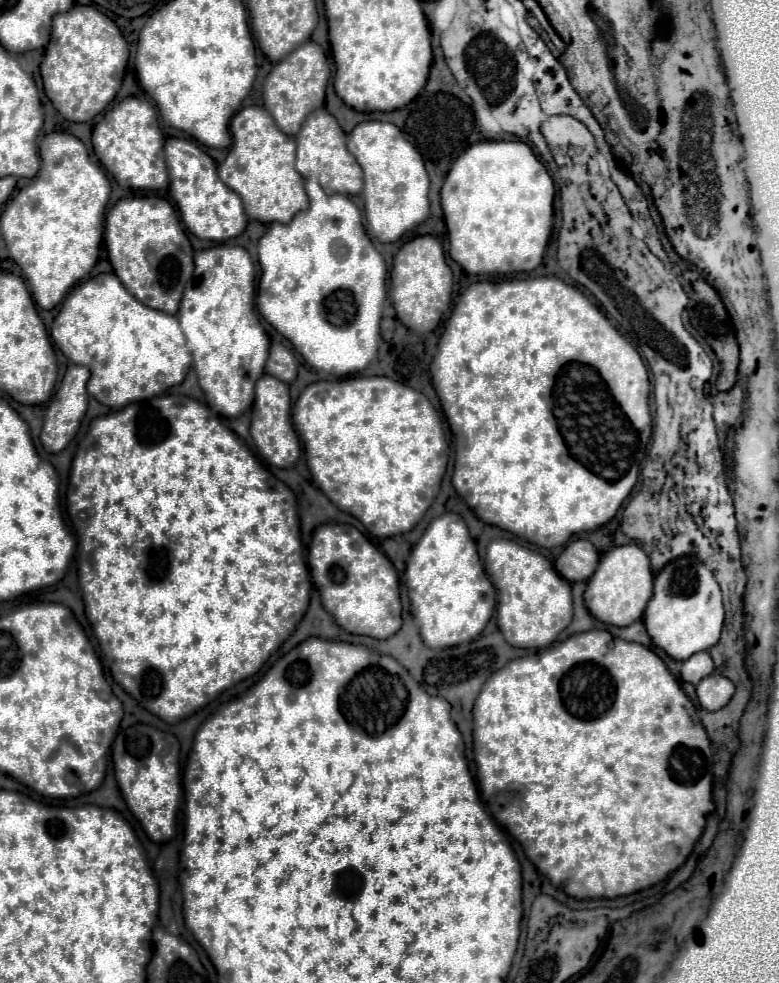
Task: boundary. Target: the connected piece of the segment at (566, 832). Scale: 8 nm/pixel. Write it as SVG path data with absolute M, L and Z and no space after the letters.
M592 629L576 633L562 643L528 654L520 659L512 659L500 671L496 671L482 687L473 706L472 724L474 763L469 765L484 807L494 815L496 823L502 825L522 847L526 857L546 875L556 887L562 887L568 895L576 899L614 899L620 895L630 895L646 889L654 883L666 879L676 871L686 857L692 853L696 841L700 839L708 813L714 811L712 803L712 747L704 727L692 723L694 705L688 695L678 685L676 677L668 671L664 661L648 647L612 637L608 631Z

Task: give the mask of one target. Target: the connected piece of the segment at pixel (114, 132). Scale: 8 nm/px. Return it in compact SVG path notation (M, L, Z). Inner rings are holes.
M126 97L114 105L92 131L94 153L104 169L128 189L166 189L168 169L164 161L164 137L158 127L154 107L138 97Z

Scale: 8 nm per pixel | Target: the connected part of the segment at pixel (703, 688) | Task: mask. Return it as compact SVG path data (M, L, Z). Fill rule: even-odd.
M712 673L704 681L700 681L700 685L696 685L696 693L702 709L718 711L732 699L734 683L718 673Z

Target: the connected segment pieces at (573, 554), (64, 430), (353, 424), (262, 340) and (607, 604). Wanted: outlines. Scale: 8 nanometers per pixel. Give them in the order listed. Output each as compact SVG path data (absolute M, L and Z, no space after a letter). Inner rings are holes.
M574 539L556 559L558 573L568 581L586 581L598 565L598 551L588 539Z
M70 365L66 369L62 385L56 391L54 399L50 401L46 415L44 415L44 427L42 427L40 441L42 441L42 445L48 453L60 453L70 443L70 439L76 435L80 421L82 421L82 417L86 415L86 409L88 409L88 391L86 391L88 379L90 379L90 369L84 367L84 365Z
M348 377L342 381L318 381L318 383L308 385L302 391L302 395L298 397L298 401L292 409L292 421L305 452L314 485L320 487L324 491L324 495L336 507L340 507L342 511L360 519L364 523L364 527L368 529L368 533L374 537L394 537L400 533L408 533L422 519L426 509L432 505L436 493L440 491L440 481L442 481L442 475L444 475L446 463L448 463L448 443L444 437L444 427L442 427L442 421L440 421L436 409L426 399L426 395L422 395L420 391L414 391L408 385L402 385L390 377Z
M236 245L204 249L194 263L194 277L188 281L174 317L186 335L209 408L220 417L233 418L252 405L254 383L264 375L270 349L270 339L254 313L254 263L250 253Z
M629 543L614 547L601 555L598 569L588 581L584 601L586 601L588 611L598 621L616 625L616 627L628 627L634 621L642 619L646 603L652 597L652 587L654 587L654 575L650 569L648 555L644 553L640 545Z

